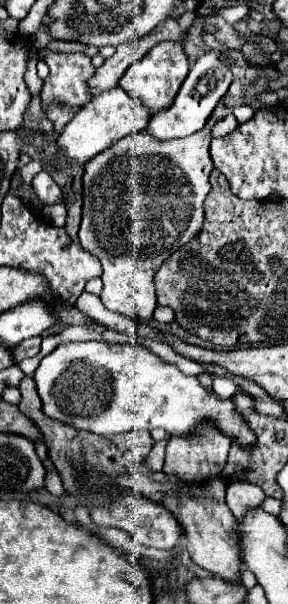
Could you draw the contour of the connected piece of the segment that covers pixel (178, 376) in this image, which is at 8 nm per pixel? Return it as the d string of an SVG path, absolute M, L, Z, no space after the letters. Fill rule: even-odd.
M108 341L62 343L50 355L42 357L34 371L34 381L42 399L42 411L48 417L104 437L132 429L152 431L156 427L162 427L168 435L184 437L204 419L212 419L224 435L240 439L246 447L254 441L252 431L248 431L234 411L232 399L220 399L208 393L196 377L186 377L176 365L162 361L140 345ZM64 377L68 377L66 383L70 387L58 387L64 383Z

